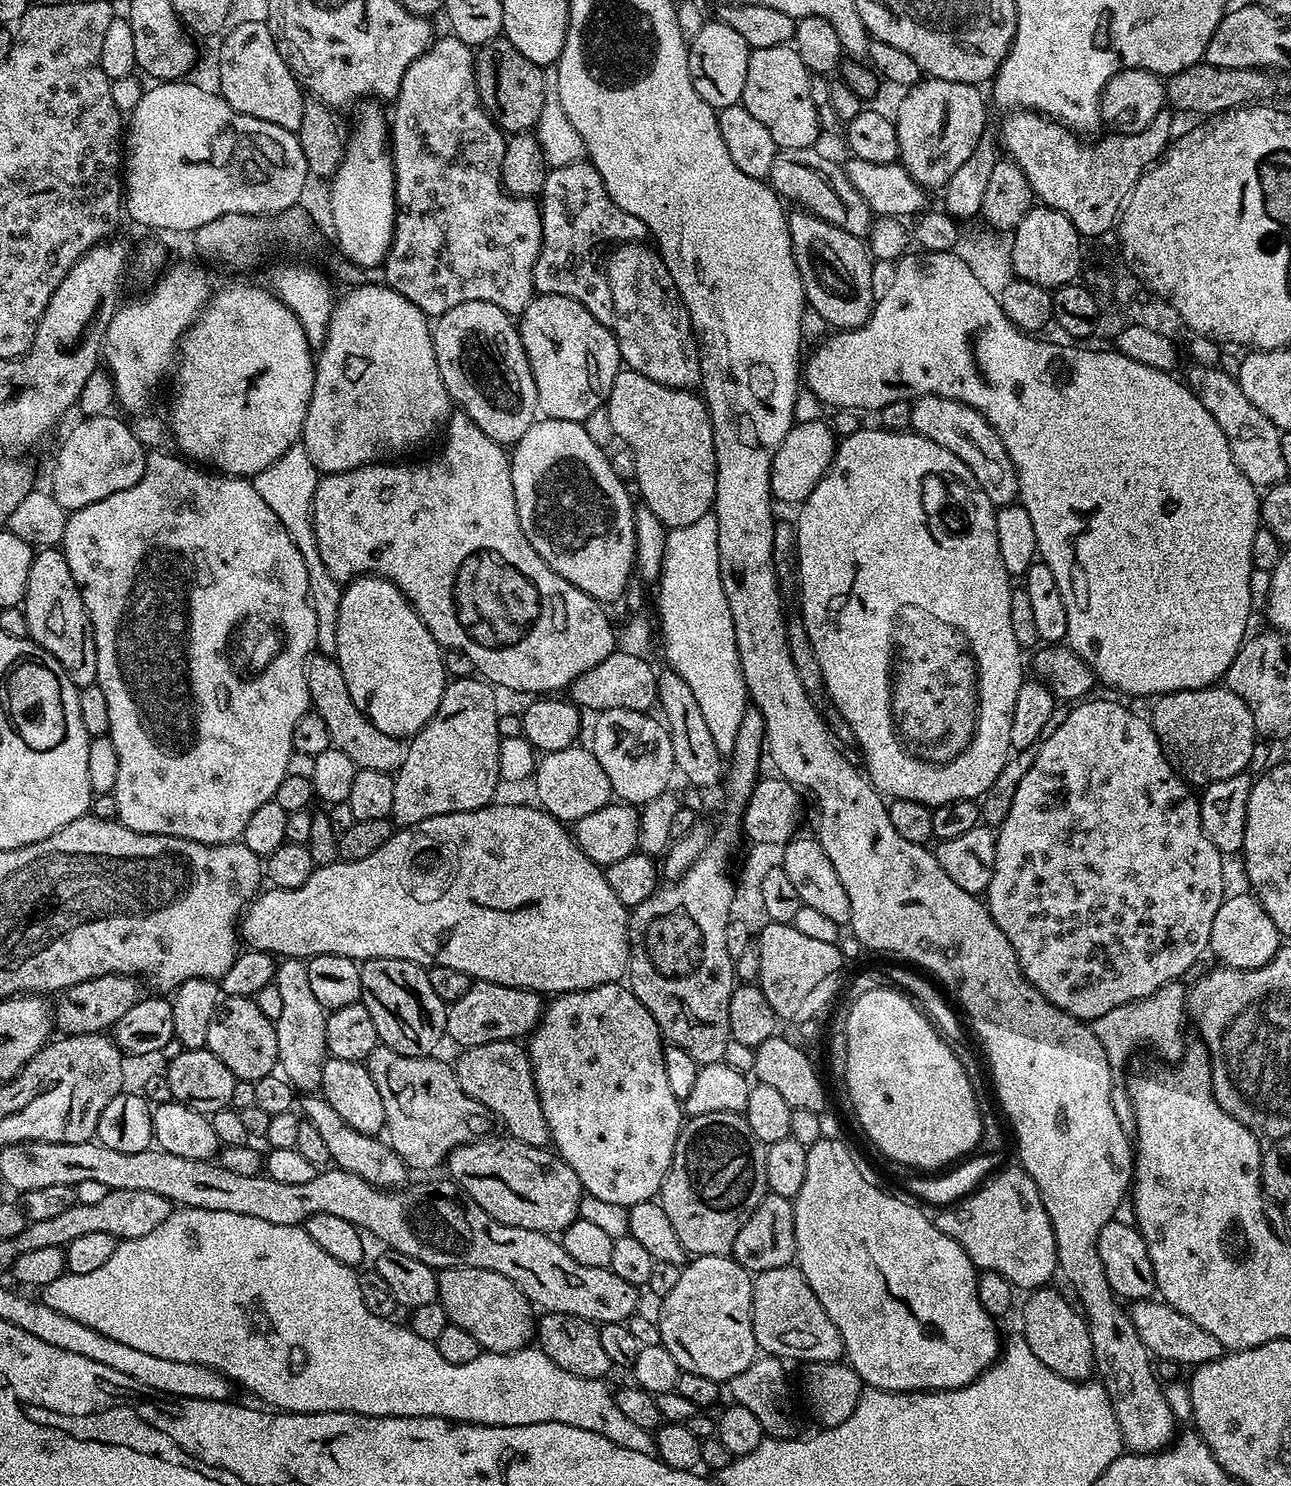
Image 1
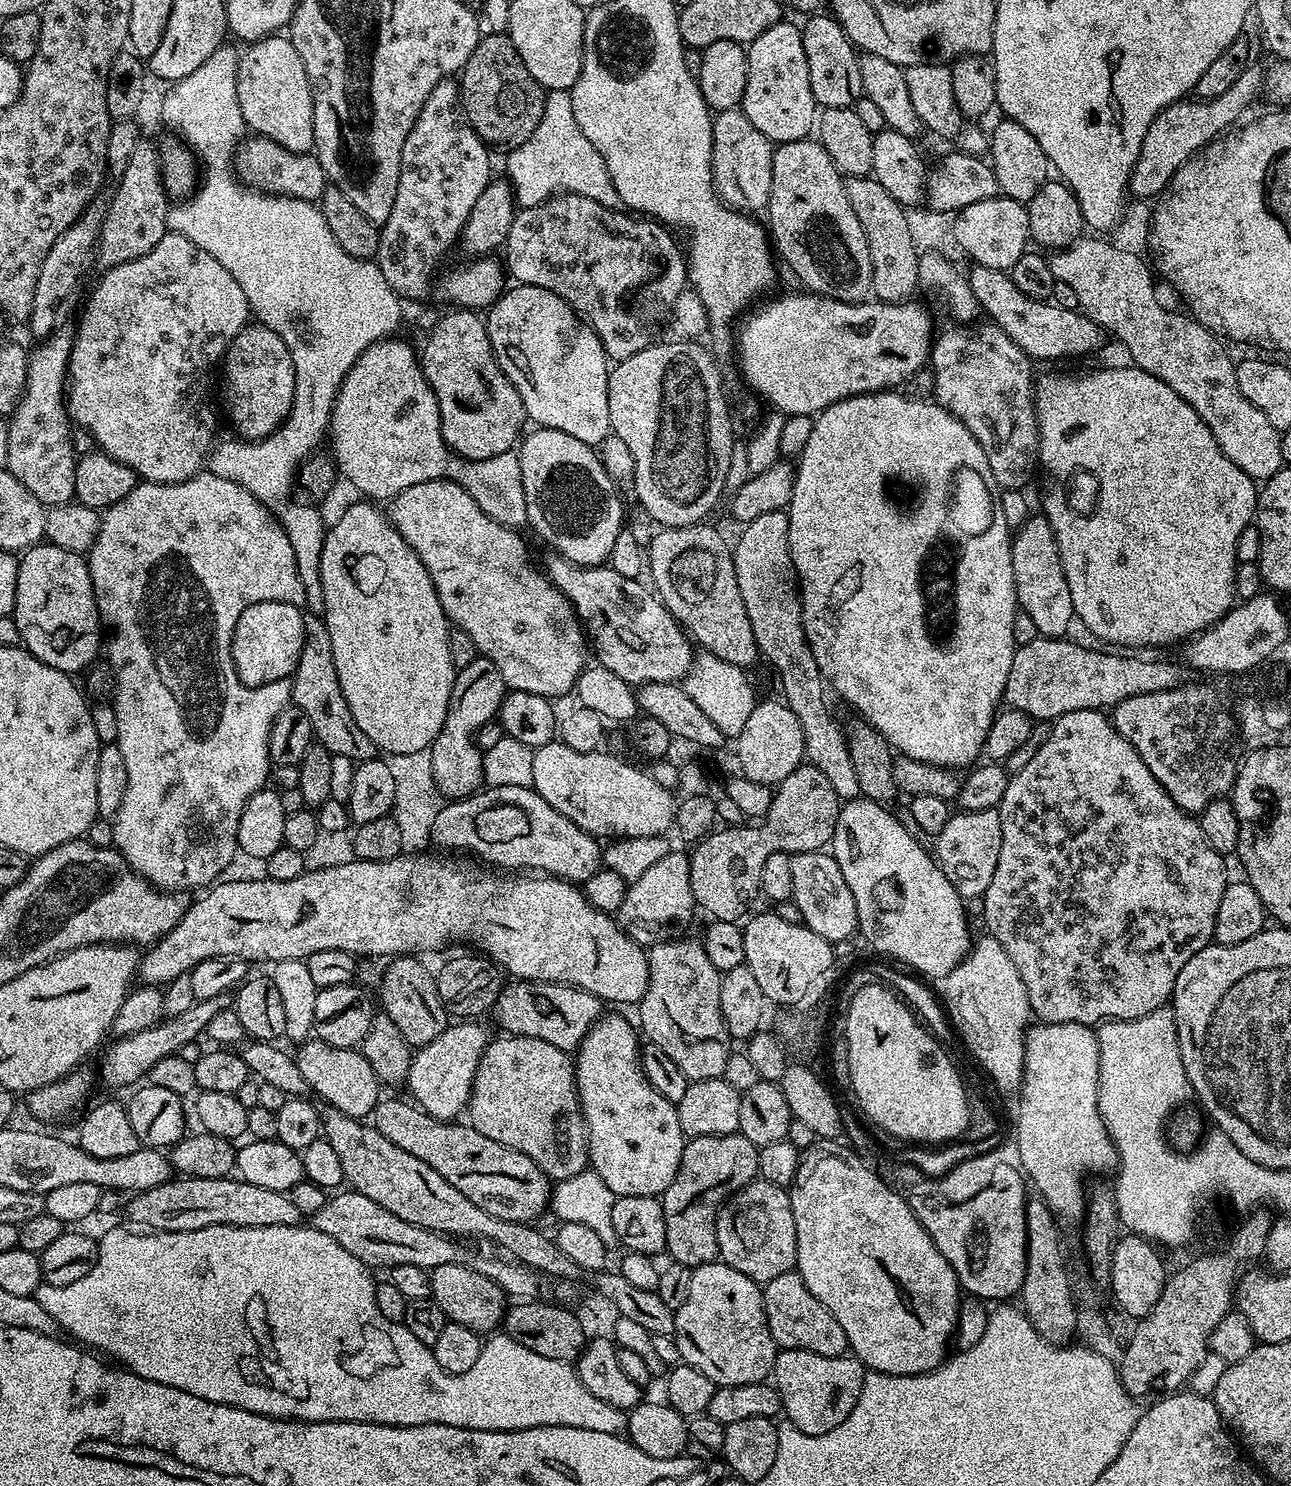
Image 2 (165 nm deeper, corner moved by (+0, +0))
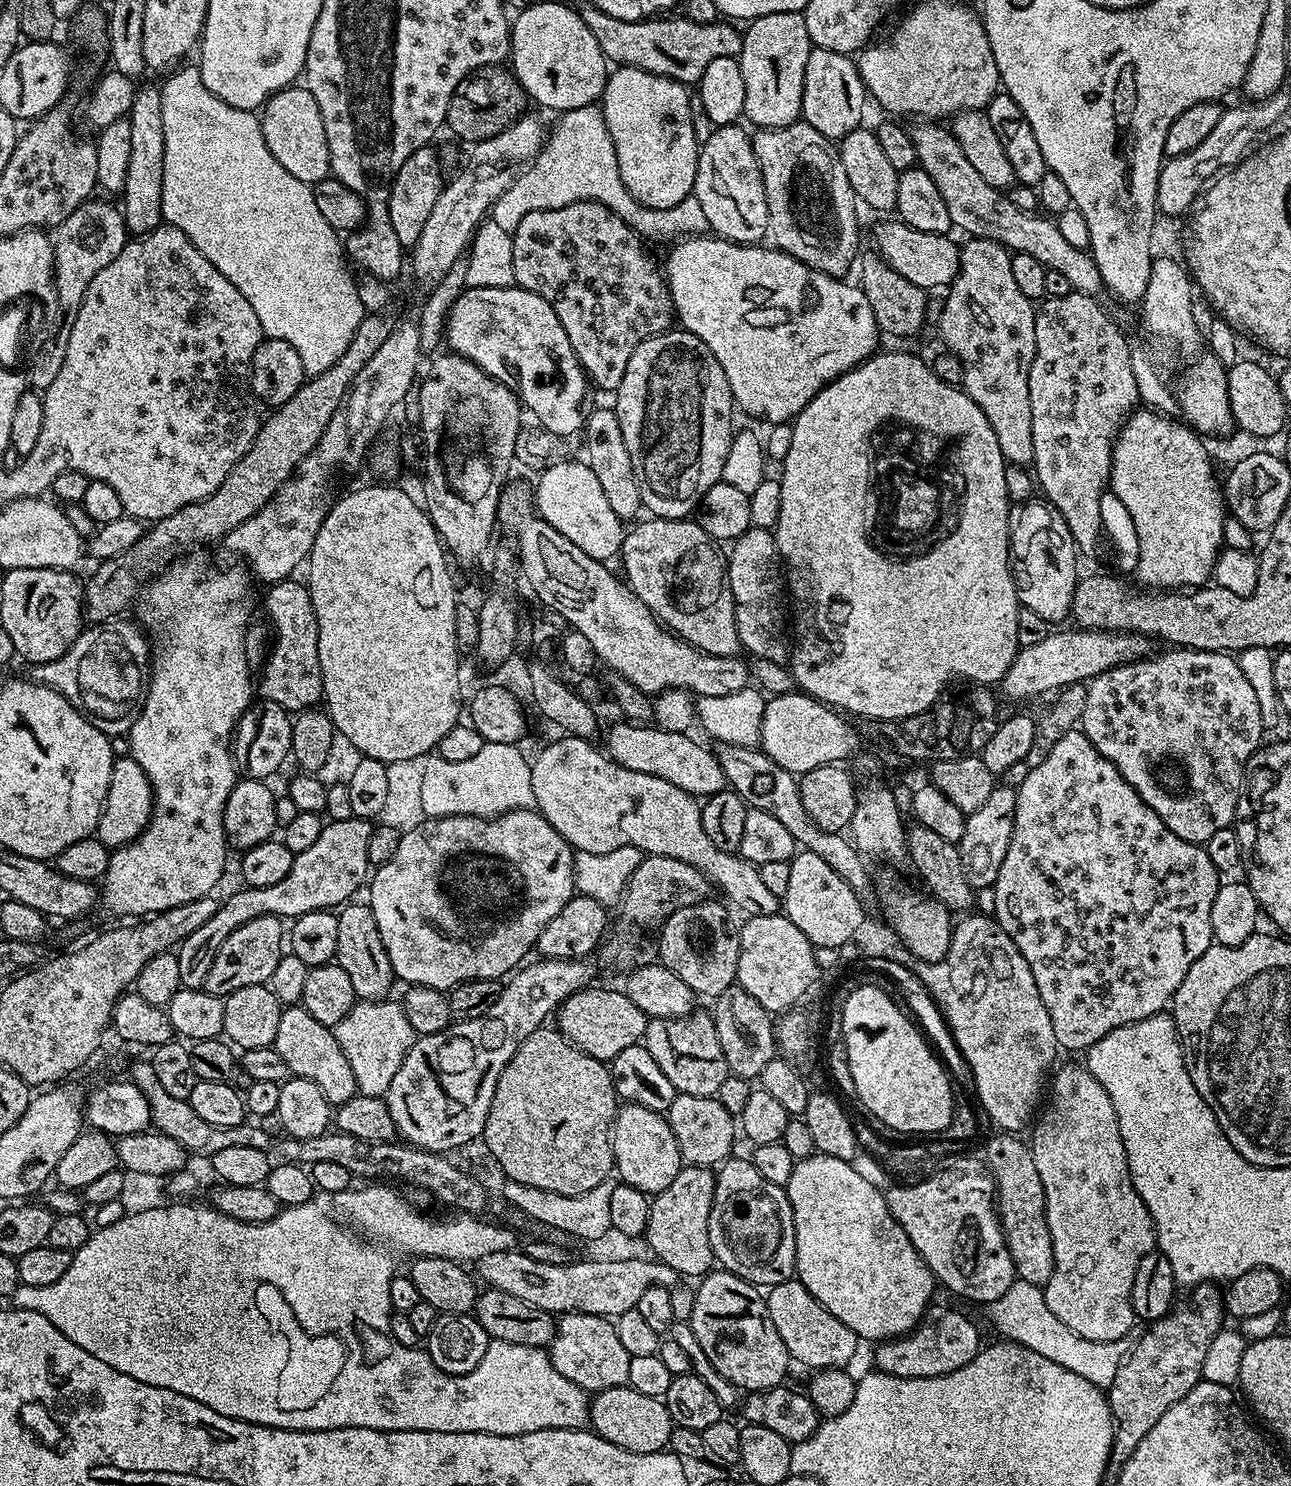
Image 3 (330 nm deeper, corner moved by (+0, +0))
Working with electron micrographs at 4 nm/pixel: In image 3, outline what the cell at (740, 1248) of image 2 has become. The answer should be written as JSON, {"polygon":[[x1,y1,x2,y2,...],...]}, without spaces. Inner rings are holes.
{"polygon":[[729,1158,719,1165,716,1172,716,1185,714,1186,714,1202,710,1210,710,1226,708,1233,710,1234,710,1246,712,1247,712,1255,715,1263,719,1265,725,1272,732,1272,738,1278,742,1278,746,1282,757,1286,771,1286,773,1284,781,1284,796,1276,796,1239,794,1238,794,1214,792,1207,788,1201,788,1193,785,1189,774,1186,774,1182,766,1182,766,1178,762,1178,762,1174,758,1174,758,1170,754,1170,751,1159,736,1160,737,1158]]}

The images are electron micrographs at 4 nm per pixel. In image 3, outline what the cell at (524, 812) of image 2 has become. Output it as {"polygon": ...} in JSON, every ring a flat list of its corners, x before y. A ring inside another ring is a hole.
{"polygon":[[516,808,513,812,504,812,500,816,438,816,426,818,414,830,403,833,398,842,398,851,390,862,379,865,371,873,367,885,366,902,374,910,374,922,378,922,378,934,382,934,382,946,386,946,386,954,390,954,390,966,393,977,397,981,405,980,405,985,418,988,439,988,451,990,462,982,471,980,500,980,525,963,524,955,536,947,536,940,546,930,546,922,570,902,576,890,576,852,554,826,538,810,532,808]]}

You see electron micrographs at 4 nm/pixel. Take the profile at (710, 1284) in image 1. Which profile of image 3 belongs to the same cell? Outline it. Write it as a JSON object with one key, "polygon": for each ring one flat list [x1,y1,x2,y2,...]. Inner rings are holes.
{"polygon":[[713,1270,695,1285,690,1325,710,1363,731,1384,749,1393,785,1383,790,1357,770,1322,768,1302,759,1287,732,1272]]}

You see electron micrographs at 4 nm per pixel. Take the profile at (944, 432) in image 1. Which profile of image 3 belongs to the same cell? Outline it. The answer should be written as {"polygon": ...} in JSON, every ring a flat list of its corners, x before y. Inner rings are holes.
{"polygon":[[993,240,965,241,960,250,960,272,947,289,948,297,940,312,943,347,962,362,964,393,974,398,978,410,986,414,1005,461,1028,466,1034,454,1028,375,1030,362,1034,362,1036,308,1014,282,1008,249]]}

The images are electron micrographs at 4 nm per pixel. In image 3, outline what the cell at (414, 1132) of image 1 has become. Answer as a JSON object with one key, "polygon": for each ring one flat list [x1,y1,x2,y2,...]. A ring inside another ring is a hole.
{"polygon":[[348,902,336,912,338,918,338,950,335,963,346,970,350,983,354,985,357,1001,385,999,394,985,390,954,382,946,382,934,378,934,378,922,374,922,374,910,367,902]]}

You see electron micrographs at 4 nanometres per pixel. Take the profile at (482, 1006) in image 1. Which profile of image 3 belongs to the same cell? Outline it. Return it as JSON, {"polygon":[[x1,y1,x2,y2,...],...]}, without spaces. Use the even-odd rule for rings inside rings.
{"polygon":[[585,986,582,991,566,998,560,1005,558,1031,574,1047,590,1054,590,1058,611,1062,618,1054,622,1054,622,1050,626,1050,626,1046,634,1046,643,1041,649,1017,638,1010,638,1006,634,1006,627,991,615,992,612,988,592,987]]}

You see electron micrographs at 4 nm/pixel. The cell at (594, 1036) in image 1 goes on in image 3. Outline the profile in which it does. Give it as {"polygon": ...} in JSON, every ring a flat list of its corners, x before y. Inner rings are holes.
{"polygon":[[625,1103,612,1122,612,1158,614,1172,623,1183,638,1190,655,1194,666,1190,682,1167,678,1142,670,1130,667,1115,646,1106]]}

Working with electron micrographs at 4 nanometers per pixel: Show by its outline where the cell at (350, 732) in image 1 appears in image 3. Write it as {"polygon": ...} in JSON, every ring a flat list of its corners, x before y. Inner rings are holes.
{"polygon":[[289,578,286,580,279,580,277,584,271,585,267,589,268,597,264,600,264,608,268,611,268,620,272,624,276,624,276,641,272,644,272,653,268,656,268,661,264,664,264,669,259,669,258,672,258,692,263,699,270,702,278,702,278,706,282,706,287,710,289,714,295,714,297,712,303,712,305,708,317,707,324,699,324,687,322,686,322,666,318,662,318,618,314,614,314,602,310,598,308,593,307,583,296,581,296,578]]}

